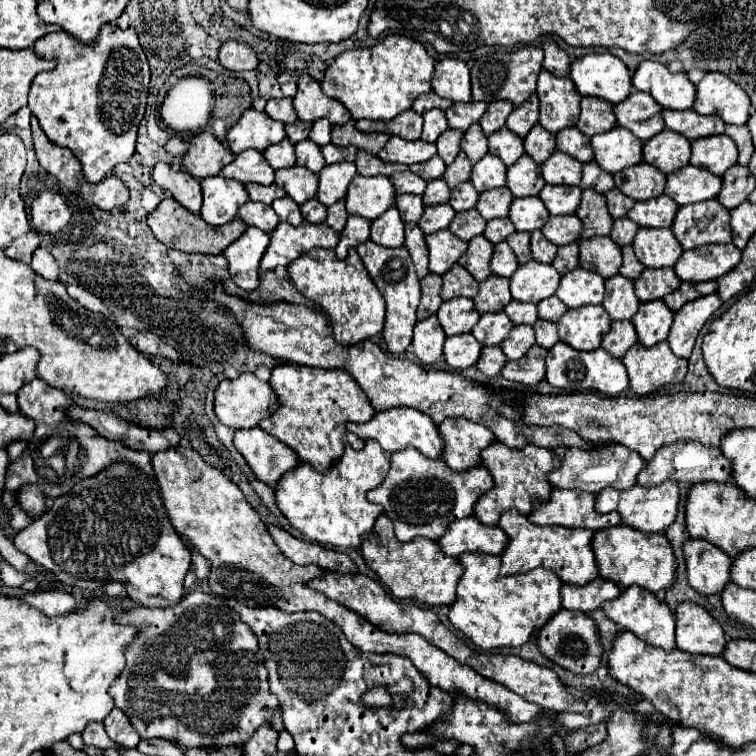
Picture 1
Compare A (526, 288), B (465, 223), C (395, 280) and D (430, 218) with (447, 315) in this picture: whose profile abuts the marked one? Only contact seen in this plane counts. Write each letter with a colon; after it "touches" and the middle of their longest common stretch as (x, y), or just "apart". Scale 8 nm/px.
A: apart
B: apart
C: apart
D: apart

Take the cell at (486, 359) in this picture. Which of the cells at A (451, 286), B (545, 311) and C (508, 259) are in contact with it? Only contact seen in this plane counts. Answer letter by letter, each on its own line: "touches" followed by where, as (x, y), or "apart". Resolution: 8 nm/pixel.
A: apart
B: apart
C: apart

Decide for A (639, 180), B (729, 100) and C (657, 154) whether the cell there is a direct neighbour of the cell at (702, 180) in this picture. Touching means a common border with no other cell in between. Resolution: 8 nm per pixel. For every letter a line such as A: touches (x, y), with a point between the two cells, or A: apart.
A: touches (665, 183)
B: apart
C: touches (678, 169)

